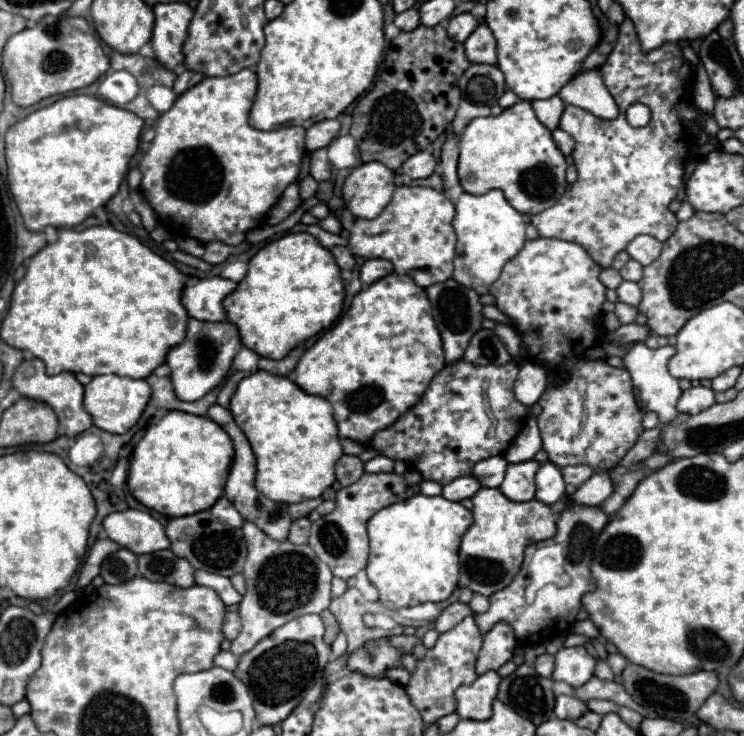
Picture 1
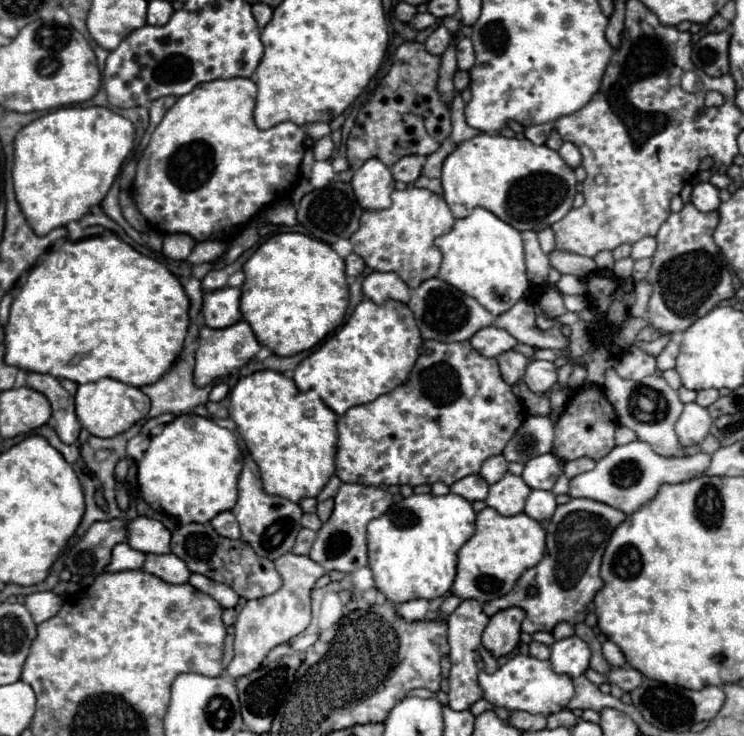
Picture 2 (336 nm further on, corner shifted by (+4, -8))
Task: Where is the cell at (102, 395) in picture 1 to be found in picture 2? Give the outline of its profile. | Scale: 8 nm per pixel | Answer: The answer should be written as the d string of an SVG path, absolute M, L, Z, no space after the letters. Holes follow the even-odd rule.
M103 378L97 382L81 384L75 394L75 412L85 430L89 430L93 436L99 438L111 438L125 430L129 430L135 422L143 420L149 412L149 400L147 396L129 384L123 384L113 378Z

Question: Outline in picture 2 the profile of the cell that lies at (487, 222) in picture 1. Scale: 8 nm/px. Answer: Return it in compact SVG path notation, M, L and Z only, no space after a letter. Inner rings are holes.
M475 208L471 216L457 218L453 228L435 240L435 246L443 254L439 278L475 298L491 314L507 312L529 288L521 232L485 208Z

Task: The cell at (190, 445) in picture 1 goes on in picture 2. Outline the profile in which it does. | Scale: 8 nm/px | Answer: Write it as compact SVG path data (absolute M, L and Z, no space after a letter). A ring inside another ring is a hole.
M181 414L169 422L161 434L151 438L151 444L139 462L137 482L143 500L153 510L163 510L181 524L205 524L219 512L235 506L241 468L243 456L231 430L197 414Z

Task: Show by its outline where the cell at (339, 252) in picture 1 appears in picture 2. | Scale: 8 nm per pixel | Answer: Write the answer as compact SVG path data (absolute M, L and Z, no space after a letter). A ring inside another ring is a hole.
M349 254L345 258L345 266L347 266L347 276L359 276L363 272L363 268L365 268L363 260L357 254Z

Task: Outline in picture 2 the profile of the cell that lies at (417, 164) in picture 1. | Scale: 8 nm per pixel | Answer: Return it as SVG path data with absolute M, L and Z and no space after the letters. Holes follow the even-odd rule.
M403 156L397 164L391 166L391 174L395 180L401 180L405 184L413 184L423 170L425 158L423 156Z

